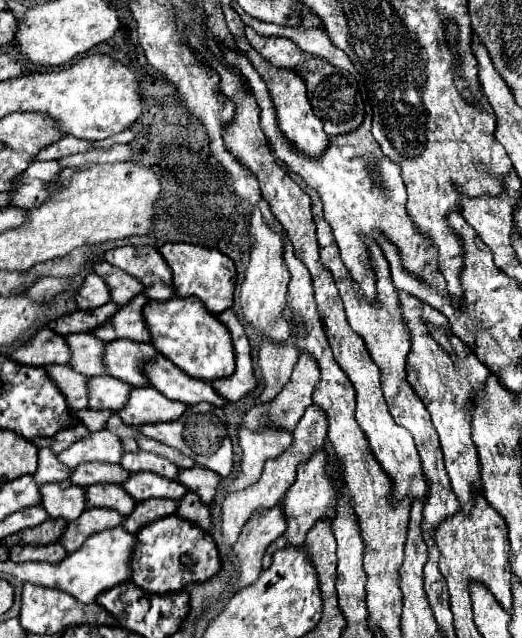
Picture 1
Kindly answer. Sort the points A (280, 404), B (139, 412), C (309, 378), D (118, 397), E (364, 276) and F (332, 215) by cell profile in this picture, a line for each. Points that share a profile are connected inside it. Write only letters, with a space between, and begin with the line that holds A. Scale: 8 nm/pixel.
A C
B
D
E F

